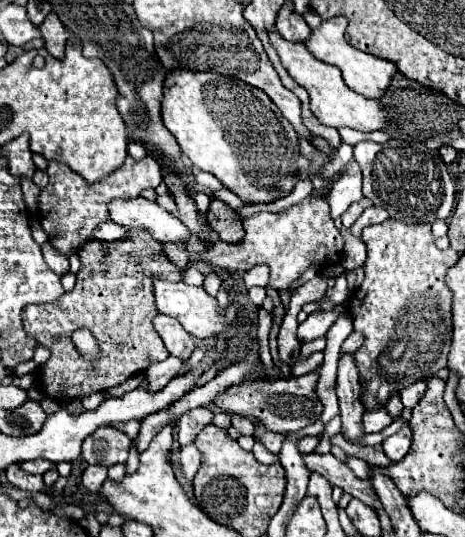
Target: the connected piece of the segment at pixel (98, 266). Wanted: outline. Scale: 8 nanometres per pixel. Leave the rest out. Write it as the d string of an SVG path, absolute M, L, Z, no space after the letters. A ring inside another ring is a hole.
M127 229L127 233L125 239L111 243L85 243L79 249L81 269L75 289L63 293L55 303L29 305L23 311L25 331L51 351L51 359L39 369L39 389L59 403L117 387L129 377L145 371L151 363L169 357L153 327L153 315L159 313L155 307L153 277L181 281L181 271L163 255L163 243L147 235L147 231ZM77 329L89 329L97 339L97 361L89 361L75 349L71 333Z

